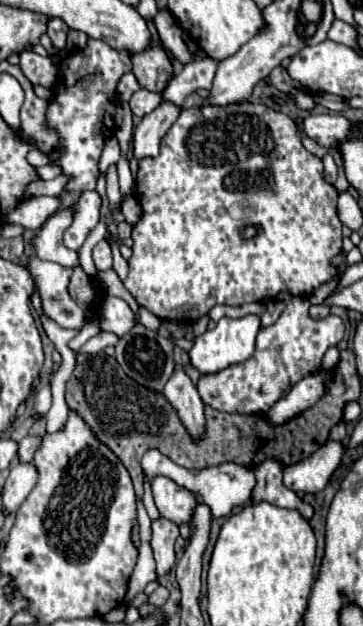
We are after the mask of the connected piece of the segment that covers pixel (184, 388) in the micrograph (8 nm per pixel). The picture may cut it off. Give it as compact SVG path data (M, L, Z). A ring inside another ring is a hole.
M175 367L175 375L165 385L165 397L169 399L171 407L177 411L183 427L189 431L193 441L203 439L205 435L205 413L203 413L203 401L193 387L191 379L181 371L181 367Z

